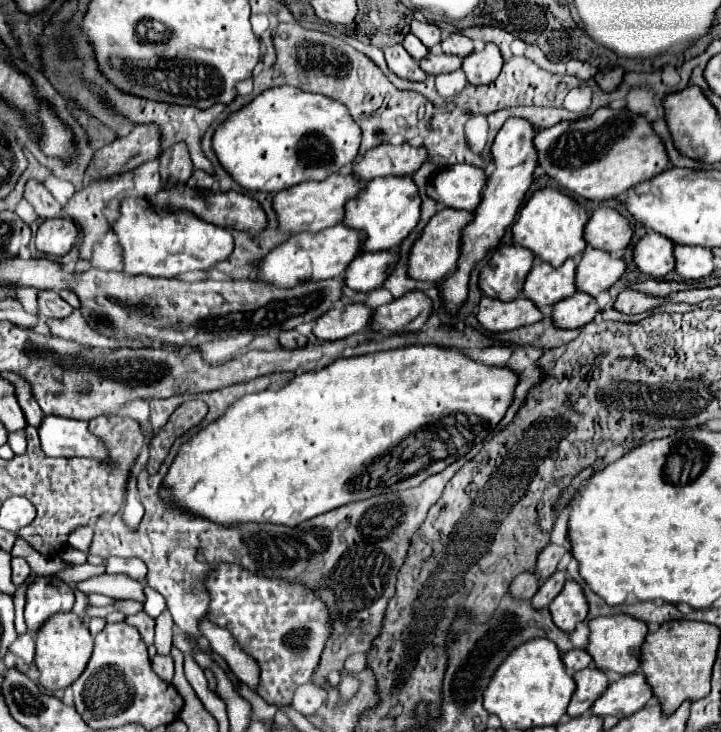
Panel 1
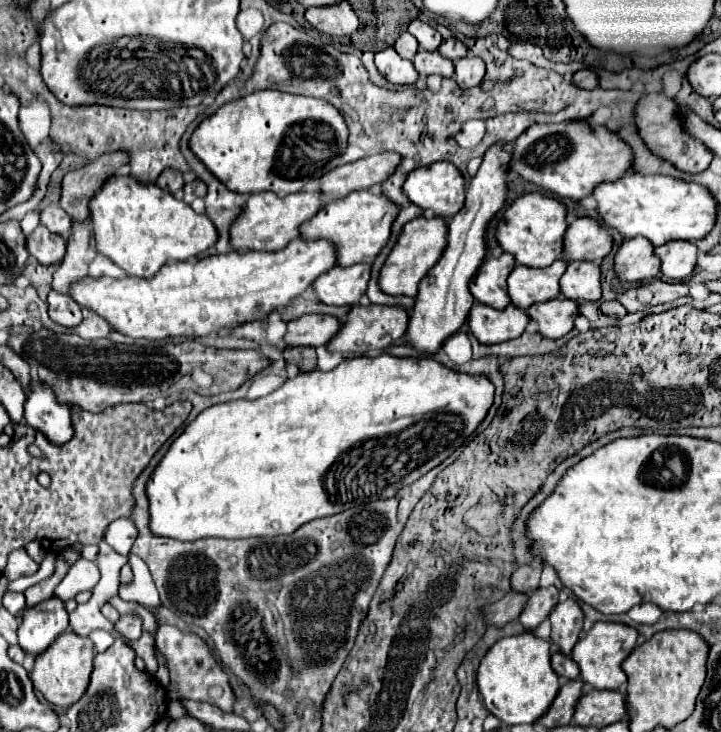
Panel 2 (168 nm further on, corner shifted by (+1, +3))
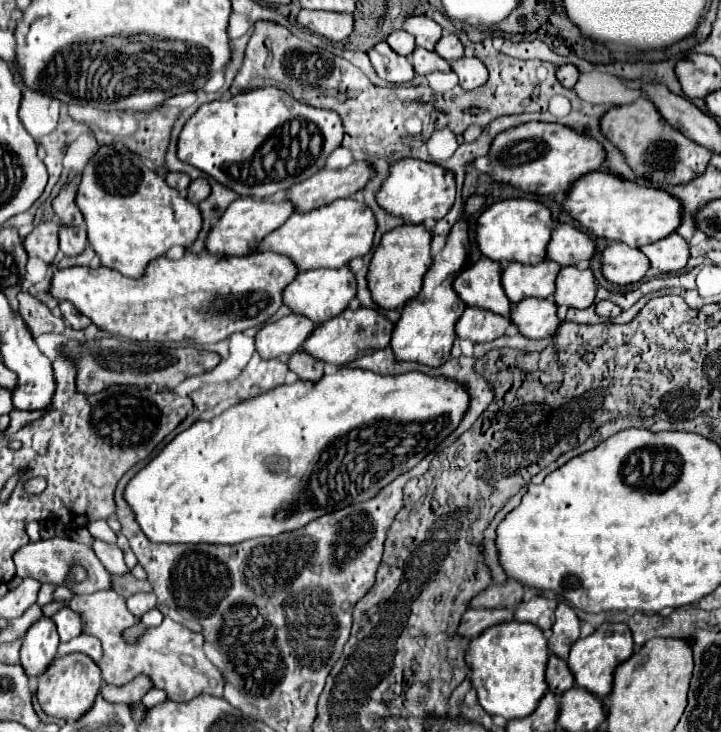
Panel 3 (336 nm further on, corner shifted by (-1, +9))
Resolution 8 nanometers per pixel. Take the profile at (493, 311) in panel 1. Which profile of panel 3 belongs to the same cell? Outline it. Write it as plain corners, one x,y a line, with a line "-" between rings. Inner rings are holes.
467,307
461,319
457,321
455,333
459,339
483,343
483,341
499,339
509,325
511,325
511,319
503,315
491,315
491,311
483,311
479,307

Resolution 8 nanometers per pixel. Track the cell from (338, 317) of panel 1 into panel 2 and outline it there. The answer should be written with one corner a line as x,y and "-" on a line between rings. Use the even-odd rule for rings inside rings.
303,315
287,323
285,347
321,347
337,333
341,321
331,315

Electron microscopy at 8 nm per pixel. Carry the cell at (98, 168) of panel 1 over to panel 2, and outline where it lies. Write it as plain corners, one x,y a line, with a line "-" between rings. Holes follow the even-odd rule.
109,153
83,169
67,173
61,187
61,209
75,221
87,221
89,197
93,197
93,191
105,183
105,177
109,177
109,173
117,173
121,165
125,165
125,157
121,157
121,153

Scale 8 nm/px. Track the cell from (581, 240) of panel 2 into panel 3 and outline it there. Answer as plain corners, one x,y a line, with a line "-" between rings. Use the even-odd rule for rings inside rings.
561,223
553,235
551,243
547,247
547,259
559,263
559,265
577,265
579,261
589,261
595,255
595,239
577,229
571,223

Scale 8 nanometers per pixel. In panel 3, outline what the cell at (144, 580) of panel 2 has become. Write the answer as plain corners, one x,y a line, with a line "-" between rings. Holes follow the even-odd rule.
95,539
93,551
95,551
95,555
99,557
99,561
105,565
105,569
107,569
111,575
127,575
127,573
131,571
131,569
125,567
125,563
123,563
123,553
121,553
121,549
119,549
117,545
111,547
111,545
105,545
103,541
97,541
97,539

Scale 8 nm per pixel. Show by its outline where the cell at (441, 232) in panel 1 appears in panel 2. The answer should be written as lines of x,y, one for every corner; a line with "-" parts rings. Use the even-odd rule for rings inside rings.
417,217
409,223
405,223
401,235
397,237
397,243
393,245
381,273
379,273
379,287
387,295
407,295
407,297
417,297
419,281
427,275
433,263
439,261
443,249
445,249
445,237
447,237
447,225
443,223
441,217
425,219

